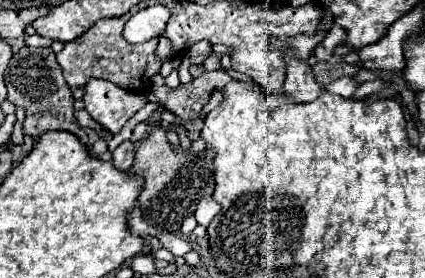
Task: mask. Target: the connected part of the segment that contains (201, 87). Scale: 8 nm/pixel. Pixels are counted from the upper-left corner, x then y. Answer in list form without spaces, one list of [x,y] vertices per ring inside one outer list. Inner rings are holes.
[[[223,70],[205,72],[203,76],[177,88],[169,88],[165,84],[161,88],[151,88],[147,92],[147,100],[161,102],[161,106],[165,106],[181,120],[181,124],[189,130],[191,138],[197,140],[201,132],[201,122],[197,122],[197,116],[201,114],[201,108],[209,102],[211,94],[215,90],[223,90],[229,80],[231,76],[227,76]]]

